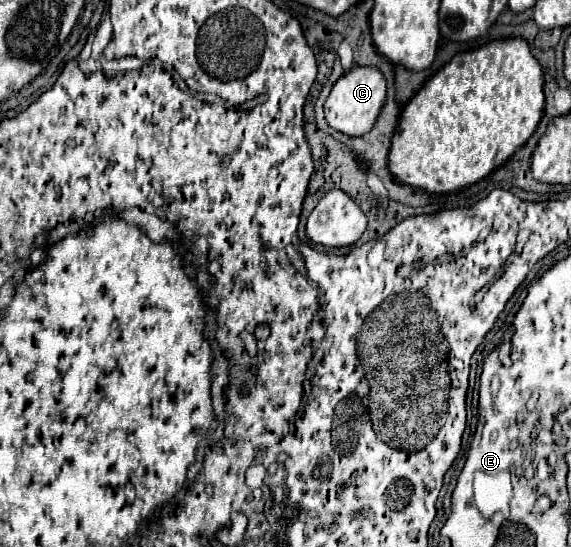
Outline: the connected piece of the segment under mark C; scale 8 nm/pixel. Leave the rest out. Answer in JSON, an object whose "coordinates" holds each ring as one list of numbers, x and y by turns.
{"coordinates":[[355,66,333,84,333,90,325,102,325,120,337,132,343,132,347,136,363,136,373,128,385,98,387,82,381,70,373,66]]}

